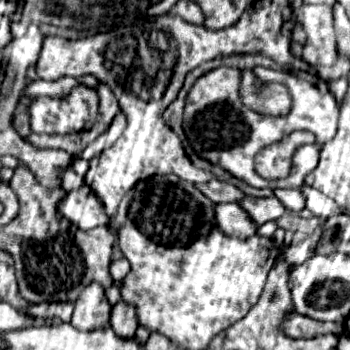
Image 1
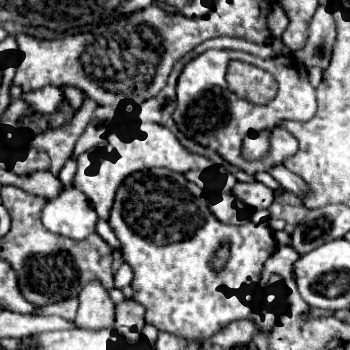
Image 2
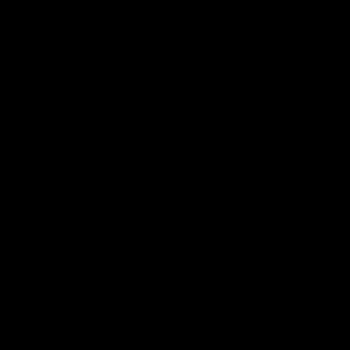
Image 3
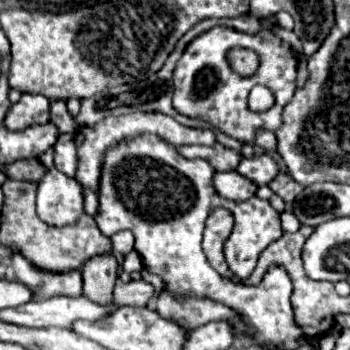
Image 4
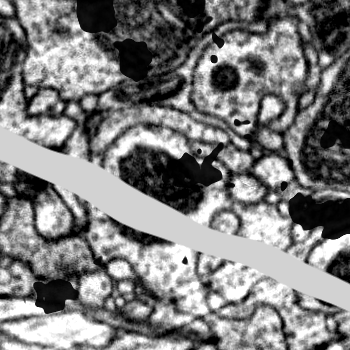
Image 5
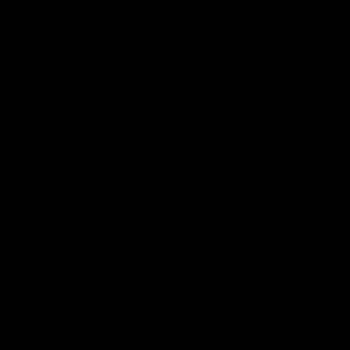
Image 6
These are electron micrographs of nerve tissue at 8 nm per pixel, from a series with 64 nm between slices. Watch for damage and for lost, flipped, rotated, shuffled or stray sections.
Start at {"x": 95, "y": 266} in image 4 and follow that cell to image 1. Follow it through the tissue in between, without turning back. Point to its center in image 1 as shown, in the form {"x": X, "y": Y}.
{"x": 90, "y": 312}

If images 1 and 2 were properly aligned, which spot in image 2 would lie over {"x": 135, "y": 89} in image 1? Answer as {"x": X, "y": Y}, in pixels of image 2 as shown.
{"x": 116, "y": 89}

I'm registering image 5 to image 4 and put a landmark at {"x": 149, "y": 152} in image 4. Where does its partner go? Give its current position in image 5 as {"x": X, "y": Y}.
{"x": 162, "y": 148}

